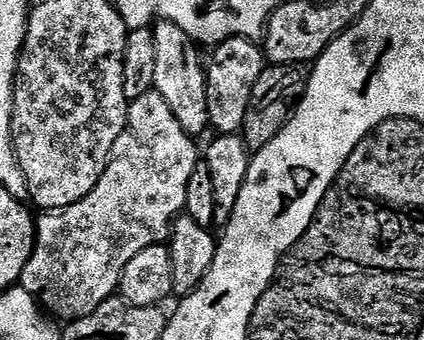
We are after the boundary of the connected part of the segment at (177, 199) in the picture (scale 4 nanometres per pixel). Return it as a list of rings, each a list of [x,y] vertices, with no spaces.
[[[148,90],[143,96],[132,99],[129,104],[129,115],[125,121],[125,131],[121,133],[119,140],[115,140],[109,163],[99,184],[95,184],[95,188],[91,188],[91,192],[87,192],[87,196],[83,196],[83,200],[71,204],[66,210],[50,210],[42,213],[36,219],[33,251],[23,268],[19,285],[27,292],[31,292],[31,296],[37,299],[38,303],[46,311],[51,312],[52,317],[57,320],[62,320],[61,318],[72,320],[87,316],[91,312],[95,312],[95,308],[99,308],[99,304],[114,297],[121,285],[123,268],[127,268],[127,264],[131,264],[131,260],[135,260],[135,256],[139,256],[139,252],[143,252],[143,248],[151,248],[164,243],[168,239],[169,231],[173,229],[173,221],[184,211],[187,200],[187,180],[191,180],[191,172],[195,172],[195,168],[199,165],[199,150],[197,154],[197,146],[193,142],[196,141],[183,129],[179,120],[175,120],[175,112],[171,112],[171,108],[167,108],[167,100],[163,100],[163,96],[159,96],[156,90]]]

